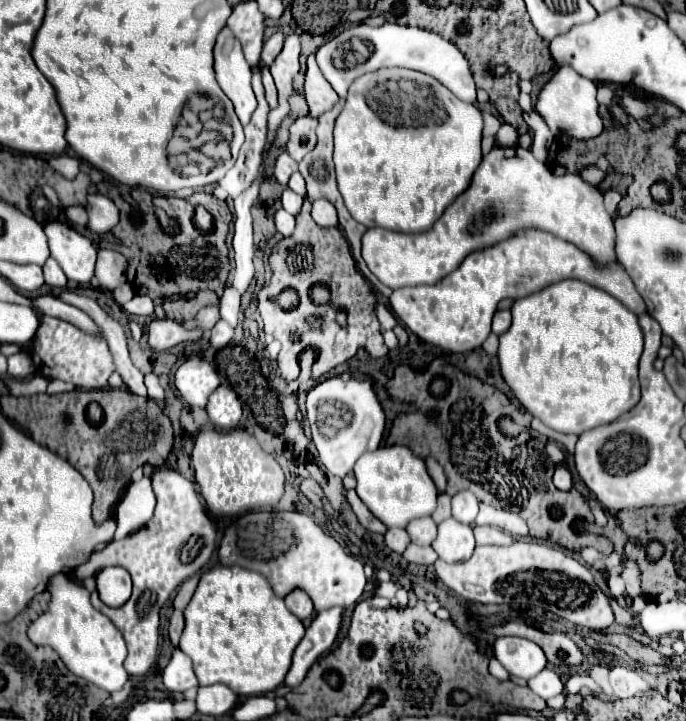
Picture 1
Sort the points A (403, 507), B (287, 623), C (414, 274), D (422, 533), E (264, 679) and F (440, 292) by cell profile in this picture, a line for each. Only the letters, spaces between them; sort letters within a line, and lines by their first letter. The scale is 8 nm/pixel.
A
B E
C
D
F

